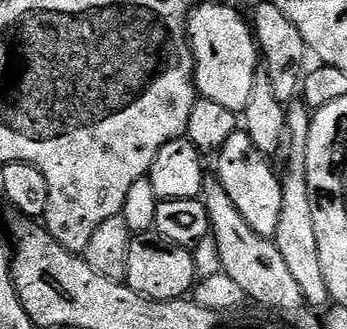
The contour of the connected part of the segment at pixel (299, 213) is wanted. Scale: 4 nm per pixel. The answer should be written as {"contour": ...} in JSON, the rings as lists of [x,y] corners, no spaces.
{"contour":[[[293,102],[285,109],[284,143],[289,148],[289,173],[281,176],[283,190],[283,212],[279,214],[279,230],[275,243],[283,262],[287,262],[296,285],[303,292],[303,298],[310,309],[324,309],[330,303],[329,287],[323,278],[323,266],[319,262],[319,242],[315,242],[315,218],[313,217],[313,198],[307,186],[305,173],[305,151],[307,138],[313,121],[311,109],[303,102]]]}

